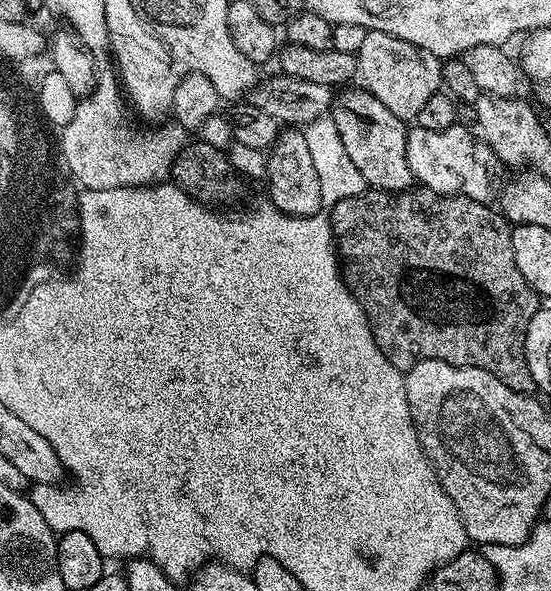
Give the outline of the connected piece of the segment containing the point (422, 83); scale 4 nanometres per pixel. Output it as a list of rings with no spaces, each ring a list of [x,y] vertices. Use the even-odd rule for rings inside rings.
[[[368,30],[359,53],[355,55],[355,69],[358,81],[363,81],[360,82],[362,89],[377,96],[393,116],[404,120],[414,120],[429,96],[440,93],[442,67],[443,62],[433,52],[380,30]]]

